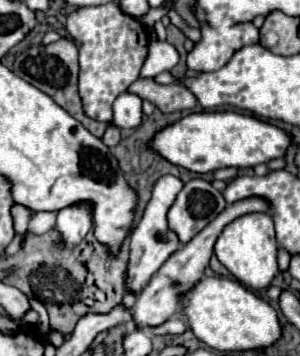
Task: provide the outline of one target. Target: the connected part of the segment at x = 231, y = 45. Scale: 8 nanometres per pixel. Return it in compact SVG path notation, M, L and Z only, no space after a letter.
M241 23L235 27L201 25L201 39L193 51L187 53L187 67L193 71L217 71L221 69L237 49L259 43L259 29L253 23Z

